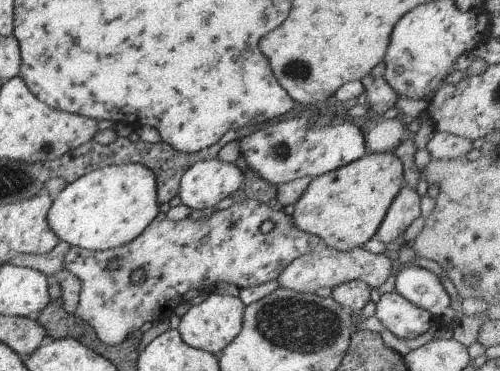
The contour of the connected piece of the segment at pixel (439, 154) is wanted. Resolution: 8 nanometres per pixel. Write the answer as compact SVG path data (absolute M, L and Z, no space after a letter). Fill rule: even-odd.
M433 132L430 141L425 145L430 158L437 161L464 159L470 152L471 140L446 133Z

